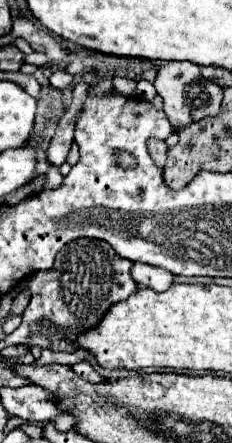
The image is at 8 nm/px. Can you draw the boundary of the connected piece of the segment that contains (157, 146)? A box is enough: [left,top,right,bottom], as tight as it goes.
[148,138,168,166]

